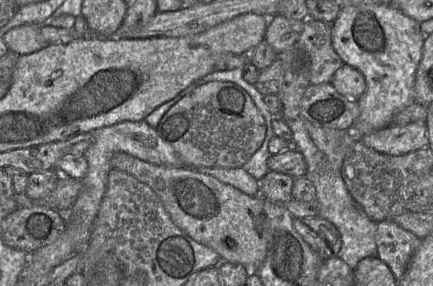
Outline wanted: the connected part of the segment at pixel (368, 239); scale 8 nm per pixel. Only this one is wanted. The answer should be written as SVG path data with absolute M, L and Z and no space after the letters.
M298 117L294 120L285 121L293 134L292 141L298 151L303 154L306 162L307 177L316 188L316 200L319 205L319 217L331 222L341 236L341 248L337 255L352 270L366 257L377 257L377 245L375 241L376 223L368 218L357 202L352 198L343 181L341 172L336 172L329 167L329 161L324 158L321 152L310 139L304 119Z

